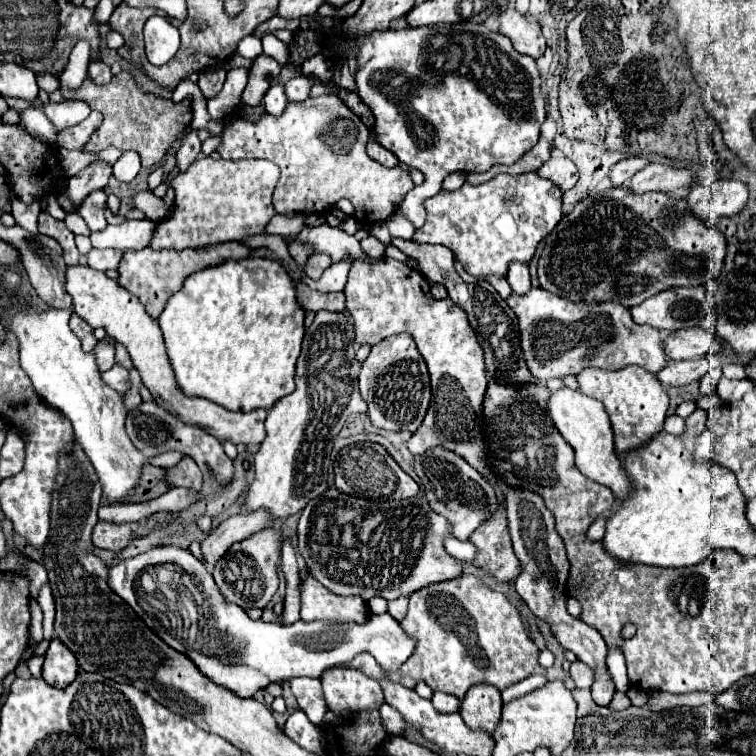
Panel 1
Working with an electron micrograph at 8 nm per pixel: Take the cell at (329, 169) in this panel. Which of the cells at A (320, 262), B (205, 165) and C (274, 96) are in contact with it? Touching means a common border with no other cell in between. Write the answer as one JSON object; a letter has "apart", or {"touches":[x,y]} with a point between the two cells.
{"A":"apart","B":{"touches":[266,160]},"C":{"touches":[279,114]}}

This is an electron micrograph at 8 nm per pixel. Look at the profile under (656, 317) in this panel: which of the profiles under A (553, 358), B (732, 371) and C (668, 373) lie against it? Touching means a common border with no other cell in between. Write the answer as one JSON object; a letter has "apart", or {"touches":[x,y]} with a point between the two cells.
{"A":{"touches":[644,324]},"B":"apart","C":"apart"}

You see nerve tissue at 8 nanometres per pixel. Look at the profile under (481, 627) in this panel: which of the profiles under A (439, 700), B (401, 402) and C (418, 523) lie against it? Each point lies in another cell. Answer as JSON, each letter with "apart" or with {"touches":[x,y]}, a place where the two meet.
{"A":{"touches":[449,693]},"B":"apart","C":{"touches":[434,583]}}

